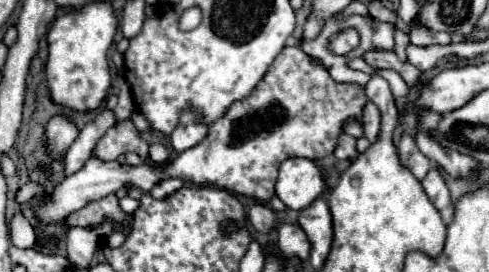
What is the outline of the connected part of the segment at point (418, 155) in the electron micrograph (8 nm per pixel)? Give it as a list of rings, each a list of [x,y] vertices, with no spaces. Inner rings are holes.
[[[403,135],[399,145],[397,145],[397,153],[399,153],[399,159],[401,159],[401,165],[405,169],[409,169],[419,181],[427,175],[427,171],[433,167],[433,163],[417,149],[415,145],[415,139],[409,137],[409,135]]]

